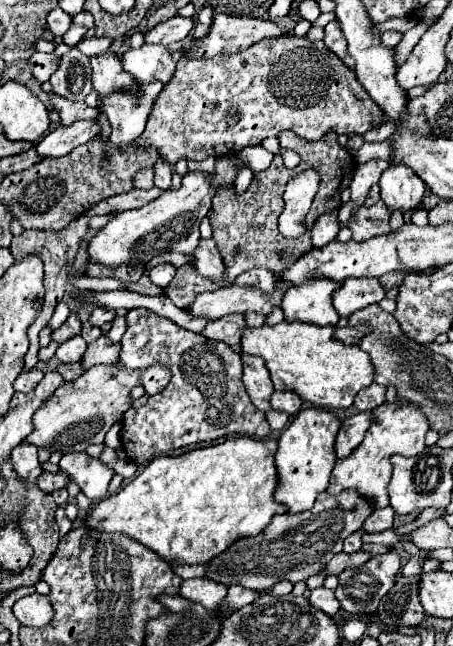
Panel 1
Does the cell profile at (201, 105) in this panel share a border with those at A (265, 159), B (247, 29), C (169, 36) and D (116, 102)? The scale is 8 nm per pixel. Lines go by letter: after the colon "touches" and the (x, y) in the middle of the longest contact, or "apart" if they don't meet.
A: touches (249, 146)
B: touches (238, 51)
C: apart
D: touches (149, 114)

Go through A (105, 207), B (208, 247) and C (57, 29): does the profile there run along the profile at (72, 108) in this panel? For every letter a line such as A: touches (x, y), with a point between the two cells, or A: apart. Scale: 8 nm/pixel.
A: apart
B: apart
C: apart

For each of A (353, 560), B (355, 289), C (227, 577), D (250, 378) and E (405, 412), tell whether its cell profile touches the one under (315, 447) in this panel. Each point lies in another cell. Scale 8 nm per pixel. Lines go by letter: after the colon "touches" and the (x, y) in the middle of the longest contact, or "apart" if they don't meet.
A: apart
B: apart
C: touches (309, 508)
D: apart
E: touches (330, 475)

